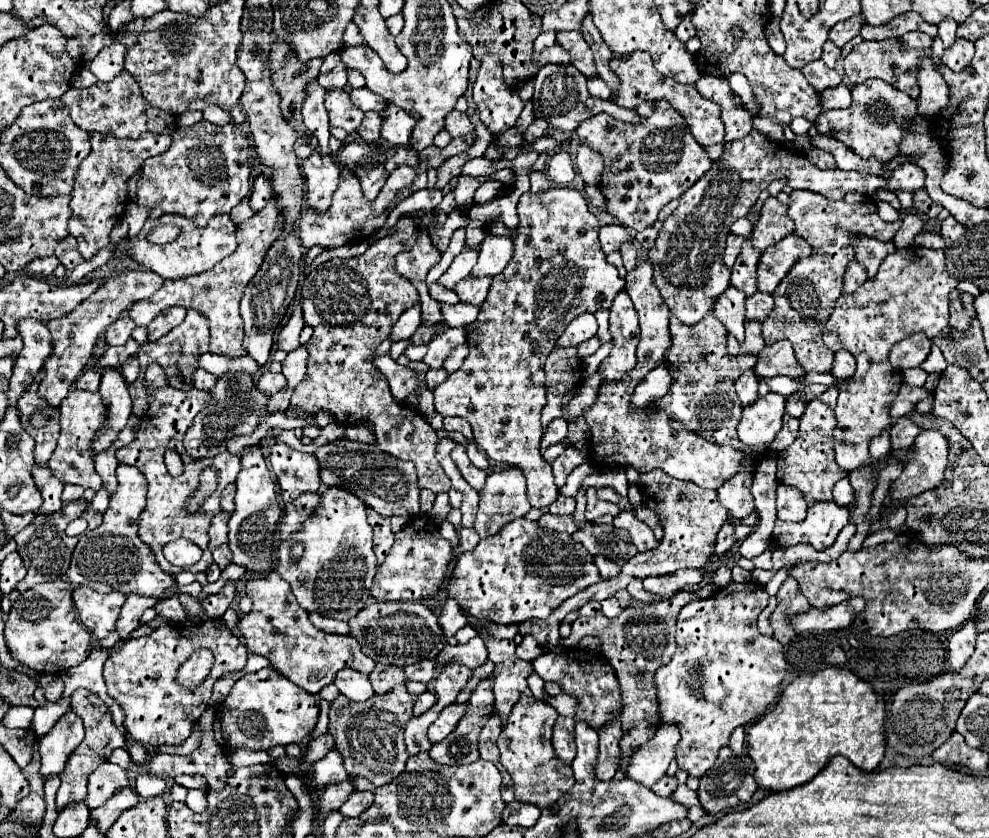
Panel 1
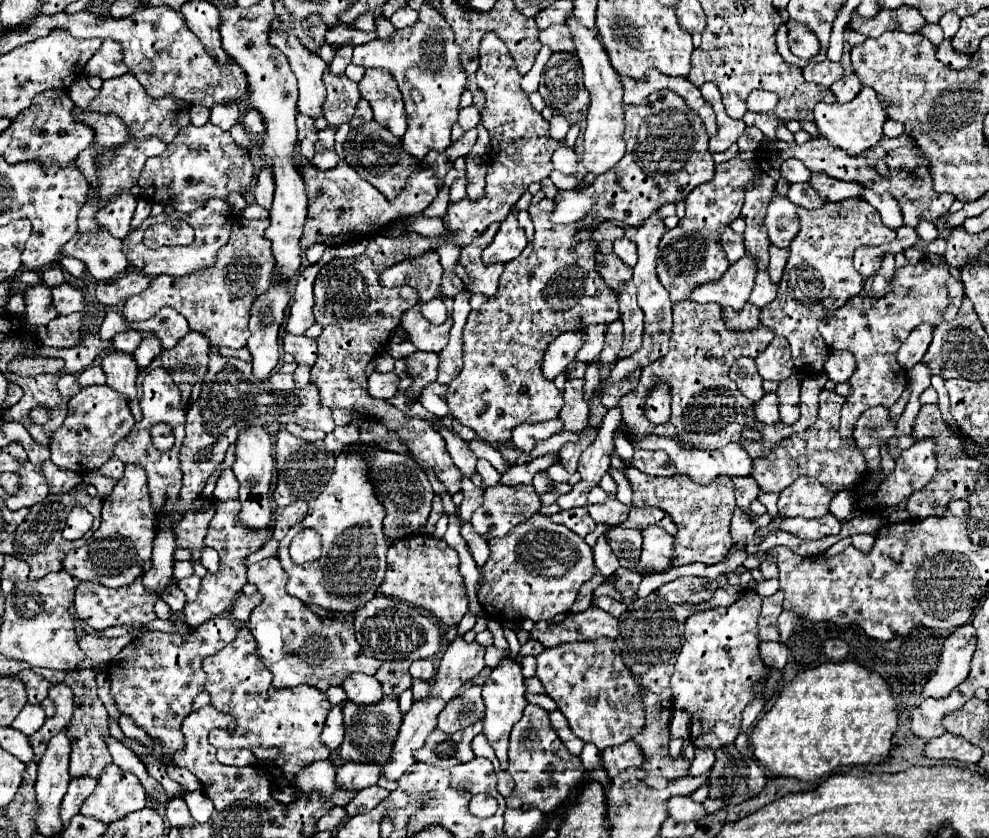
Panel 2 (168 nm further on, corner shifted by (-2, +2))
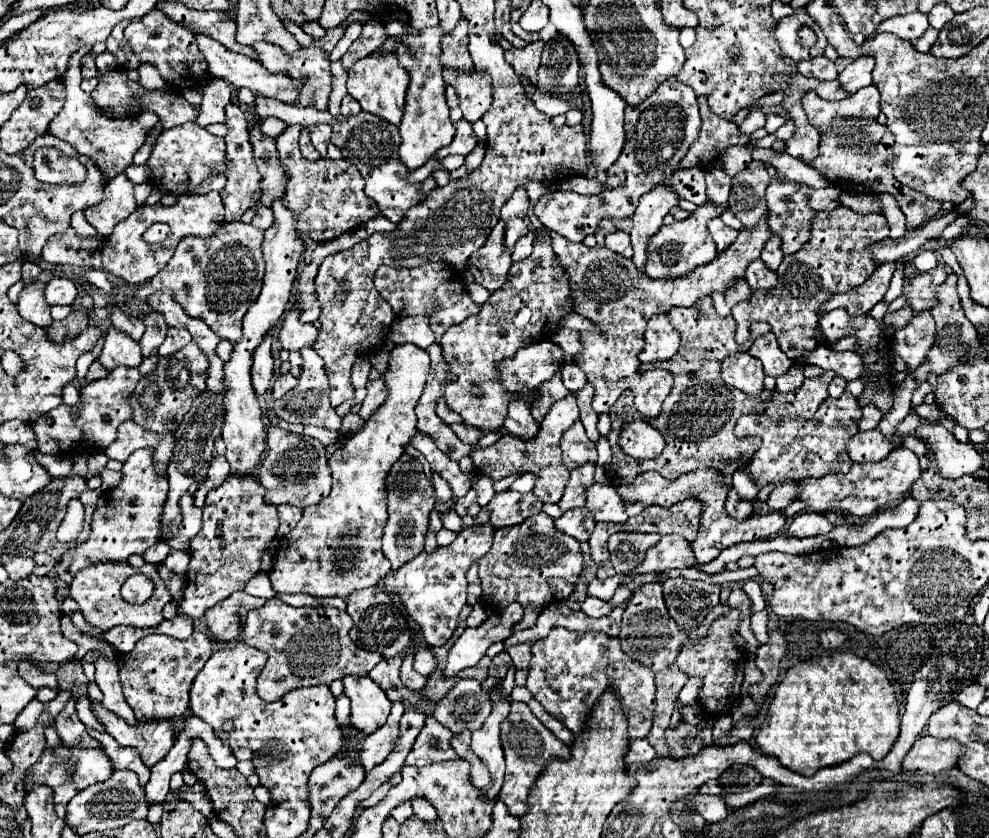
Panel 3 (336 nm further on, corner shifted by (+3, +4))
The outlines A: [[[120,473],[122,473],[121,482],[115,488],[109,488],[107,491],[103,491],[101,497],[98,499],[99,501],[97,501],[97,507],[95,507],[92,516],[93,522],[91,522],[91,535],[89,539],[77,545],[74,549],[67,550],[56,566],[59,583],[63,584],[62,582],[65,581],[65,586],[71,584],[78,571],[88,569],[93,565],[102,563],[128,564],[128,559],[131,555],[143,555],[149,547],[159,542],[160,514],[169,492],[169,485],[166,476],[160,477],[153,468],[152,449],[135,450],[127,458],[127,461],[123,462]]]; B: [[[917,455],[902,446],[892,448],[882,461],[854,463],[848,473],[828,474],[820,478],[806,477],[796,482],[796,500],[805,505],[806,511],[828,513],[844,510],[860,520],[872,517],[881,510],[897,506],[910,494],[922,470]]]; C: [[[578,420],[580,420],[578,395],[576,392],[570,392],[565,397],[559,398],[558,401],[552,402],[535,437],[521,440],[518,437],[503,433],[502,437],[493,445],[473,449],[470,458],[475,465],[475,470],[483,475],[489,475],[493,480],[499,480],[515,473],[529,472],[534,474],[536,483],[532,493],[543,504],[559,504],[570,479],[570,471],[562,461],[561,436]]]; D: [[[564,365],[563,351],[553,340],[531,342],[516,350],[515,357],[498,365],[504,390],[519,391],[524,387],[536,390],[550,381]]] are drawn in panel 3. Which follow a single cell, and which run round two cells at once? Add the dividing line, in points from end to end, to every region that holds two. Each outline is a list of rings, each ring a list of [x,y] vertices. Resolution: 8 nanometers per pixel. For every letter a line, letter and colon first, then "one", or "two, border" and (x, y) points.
A: one
B: one
C: one
D: one

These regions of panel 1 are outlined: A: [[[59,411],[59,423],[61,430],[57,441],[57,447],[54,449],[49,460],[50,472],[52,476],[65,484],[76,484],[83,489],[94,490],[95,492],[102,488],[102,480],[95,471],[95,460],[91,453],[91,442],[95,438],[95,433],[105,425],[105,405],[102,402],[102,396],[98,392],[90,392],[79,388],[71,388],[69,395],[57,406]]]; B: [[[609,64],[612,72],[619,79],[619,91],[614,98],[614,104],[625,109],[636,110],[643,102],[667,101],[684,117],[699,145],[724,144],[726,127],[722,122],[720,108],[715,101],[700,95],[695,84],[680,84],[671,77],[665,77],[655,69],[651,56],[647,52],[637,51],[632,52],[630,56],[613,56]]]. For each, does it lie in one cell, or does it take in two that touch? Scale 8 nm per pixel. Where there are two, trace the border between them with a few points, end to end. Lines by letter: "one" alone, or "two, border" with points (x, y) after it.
A: one
B: one

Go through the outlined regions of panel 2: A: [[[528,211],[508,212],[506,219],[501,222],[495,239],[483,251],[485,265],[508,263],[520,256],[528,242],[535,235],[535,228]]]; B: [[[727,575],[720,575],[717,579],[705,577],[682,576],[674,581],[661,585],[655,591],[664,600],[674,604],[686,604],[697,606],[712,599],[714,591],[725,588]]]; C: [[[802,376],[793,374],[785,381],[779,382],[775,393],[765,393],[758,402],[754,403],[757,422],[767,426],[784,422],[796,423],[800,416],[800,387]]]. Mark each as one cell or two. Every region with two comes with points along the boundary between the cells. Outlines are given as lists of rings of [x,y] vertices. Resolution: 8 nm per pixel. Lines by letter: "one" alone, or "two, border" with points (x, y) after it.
A: two, border (518, 212), (517, 222), (529, 241)
B: one
C: two, border (776, 392), (778, 416), (781, 421)

